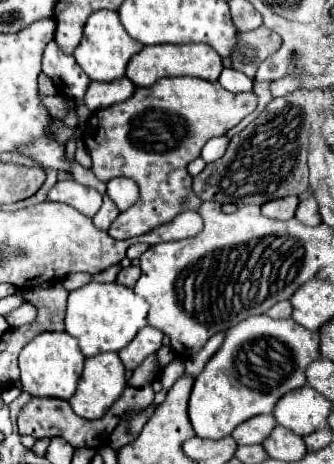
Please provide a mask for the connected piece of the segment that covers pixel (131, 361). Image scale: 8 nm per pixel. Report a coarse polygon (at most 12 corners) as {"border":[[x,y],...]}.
{"border":[[144,326],[118,352],[128,370],[138,368],[158,352],[164,334]]}

